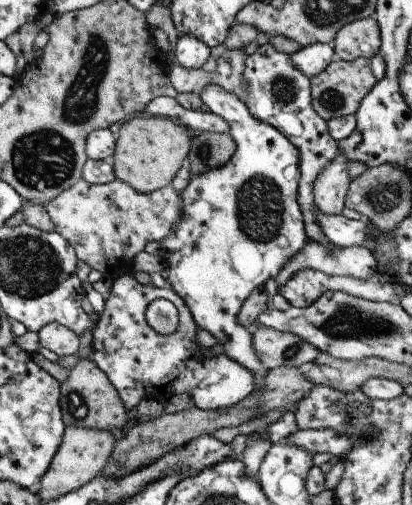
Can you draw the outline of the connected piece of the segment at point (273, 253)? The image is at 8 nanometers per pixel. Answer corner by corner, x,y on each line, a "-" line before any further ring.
217,84
206,85
202,87
199,92
200,98
204,104
208,105
208,108
217,115
220,115
225,121
229,122
230,136
235,140
237,144
236,152
233,157
226,162
225,165
218,167
217,169
210,169
206,172
200,173
199,175
194,175
190,177
189,183
186,185
184,190
180,191
182,207
182,218
181,221
169,232
166,238
160,241
160,255
166,264
165,270
168,274
168,282
172,286
172,290
177,292
182,300
186,303
186,306
191,312
194,322
197,324
199,329
206,329
210,334
213,334
217,338
217,342
225,346
226,354
235,361
238,361
240,365
246,367
253,374
255,378
255,390
261,389
263,387
264,379
268,371
258,360
257,354
254,352
252,346
252,337
248,331
241,327
237,323
237,316
242,308
243,302
250,296
250,293
254,289
262,288
269,278
278,279
280,271
284,268
284,265
291,258
294,258
309,241
308,235
305,231
305,224
303,219
302,211
300,210
297,196
299,189
299,180
301,177
301,172
299,169
299,152
294,146
293,142
290,142
286,135
282,134
279,130
276,130
271,124
259,121
255,119
250,111
246,108
246,105
238,98
233,95
230,91
223,89

